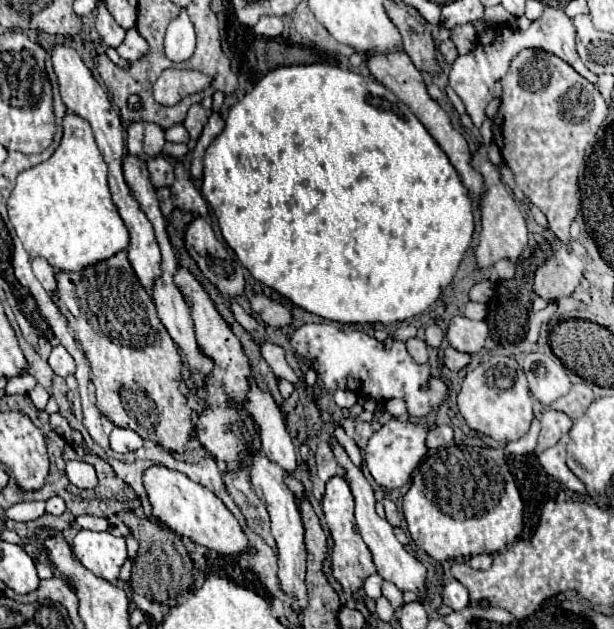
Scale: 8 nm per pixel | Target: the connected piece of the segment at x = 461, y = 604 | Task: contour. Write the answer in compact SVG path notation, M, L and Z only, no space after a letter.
M452 579L442 589L442 601L452 611L462 611L464 607L468 607L468 591L466 591L464 585L460 585L458 581Z

